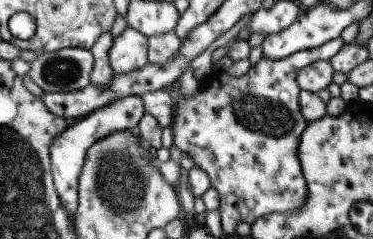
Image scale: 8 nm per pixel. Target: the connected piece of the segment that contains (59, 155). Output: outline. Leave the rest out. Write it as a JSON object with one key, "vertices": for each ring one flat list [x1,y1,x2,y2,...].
{"vertices":[[132,95,116,99,113,103,93,110,88,116,77,120,62,134,54,139,51,146,51,160,53,161,53,176,62,205,68,213,76,214,79,208,79,178,86,160,88,149,105,136,110,136,121,130,133,129,146,114,144,99,141,95]]}

